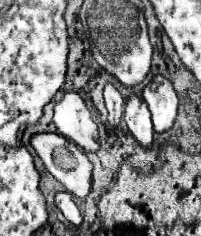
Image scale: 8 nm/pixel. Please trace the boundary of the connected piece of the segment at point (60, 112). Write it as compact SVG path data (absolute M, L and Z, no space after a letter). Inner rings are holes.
M76 91L64 93L64 97L54 105L54 125L64 137L82 149L98 151L98 125L94 123L84 99Z

